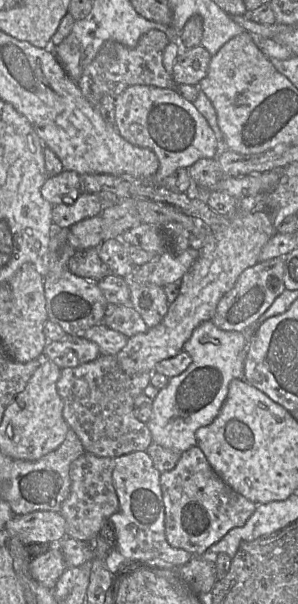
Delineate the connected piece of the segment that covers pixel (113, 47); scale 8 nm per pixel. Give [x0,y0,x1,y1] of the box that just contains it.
[77,29,174,109]

